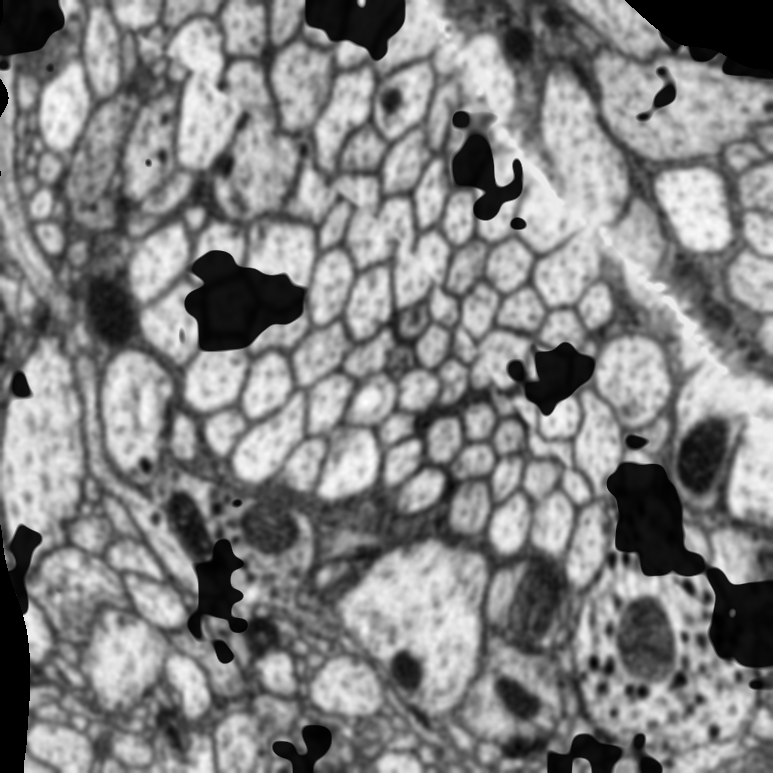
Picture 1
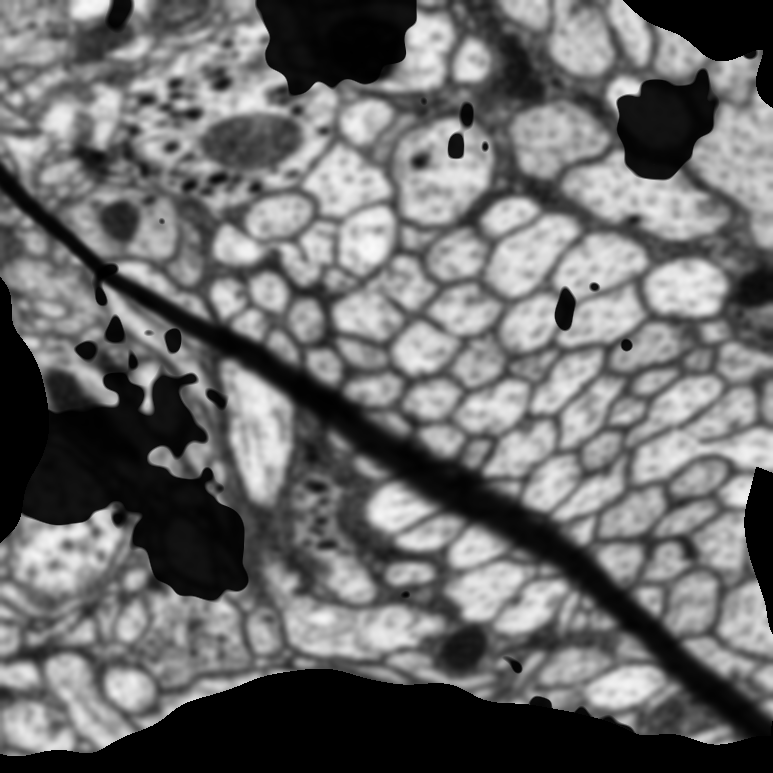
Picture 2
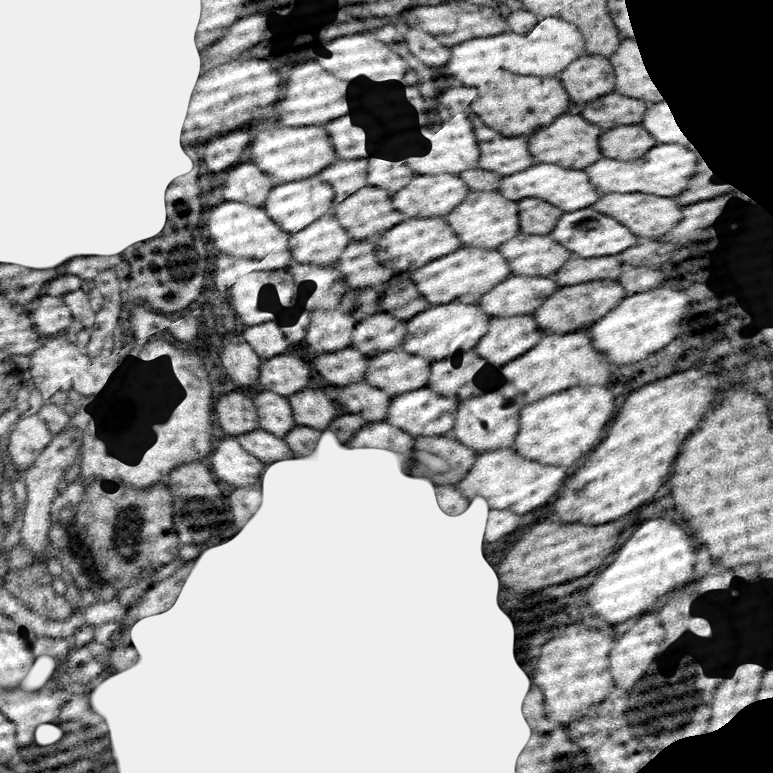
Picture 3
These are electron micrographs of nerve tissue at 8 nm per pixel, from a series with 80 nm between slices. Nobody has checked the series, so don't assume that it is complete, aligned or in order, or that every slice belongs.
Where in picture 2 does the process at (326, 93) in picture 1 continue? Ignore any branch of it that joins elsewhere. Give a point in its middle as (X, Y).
(637, 512)

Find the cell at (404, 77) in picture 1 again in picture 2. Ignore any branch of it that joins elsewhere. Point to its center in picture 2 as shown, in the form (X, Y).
(672, 409)

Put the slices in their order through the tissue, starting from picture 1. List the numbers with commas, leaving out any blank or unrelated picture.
1, 3, 2

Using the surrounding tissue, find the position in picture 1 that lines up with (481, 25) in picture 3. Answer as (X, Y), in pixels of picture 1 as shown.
(162, 126)

